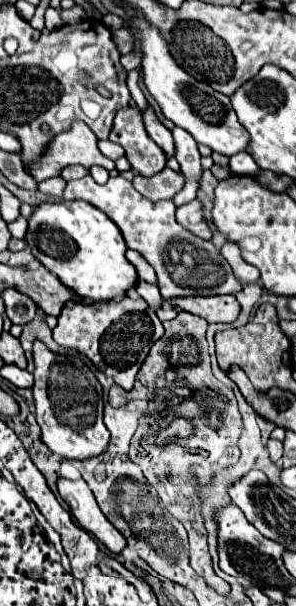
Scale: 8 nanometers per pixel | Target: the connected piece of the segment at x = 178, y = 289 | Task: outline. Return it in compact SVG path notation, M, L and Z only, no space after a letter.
M91 175L75 181L67 181L67 187L63 191L65 201L83 199L101 209L121 231L127 249L135 249L143 255L143 259L155 269L157 273L157 287L163 295L163 299L173 297L193 297L193 295L233 295L235 289L241 289L243 283L235 277L229 263L223 259L223 263L215 263L211 259L199 257L199 251L211 251L215 259L219 257L217 249L211 241L199 239L197 235L191 235L183 225L175 219L175 205L173 201L157 201L151 203L145 199L131 181L119 177L109 177L105 185L97 185Z

